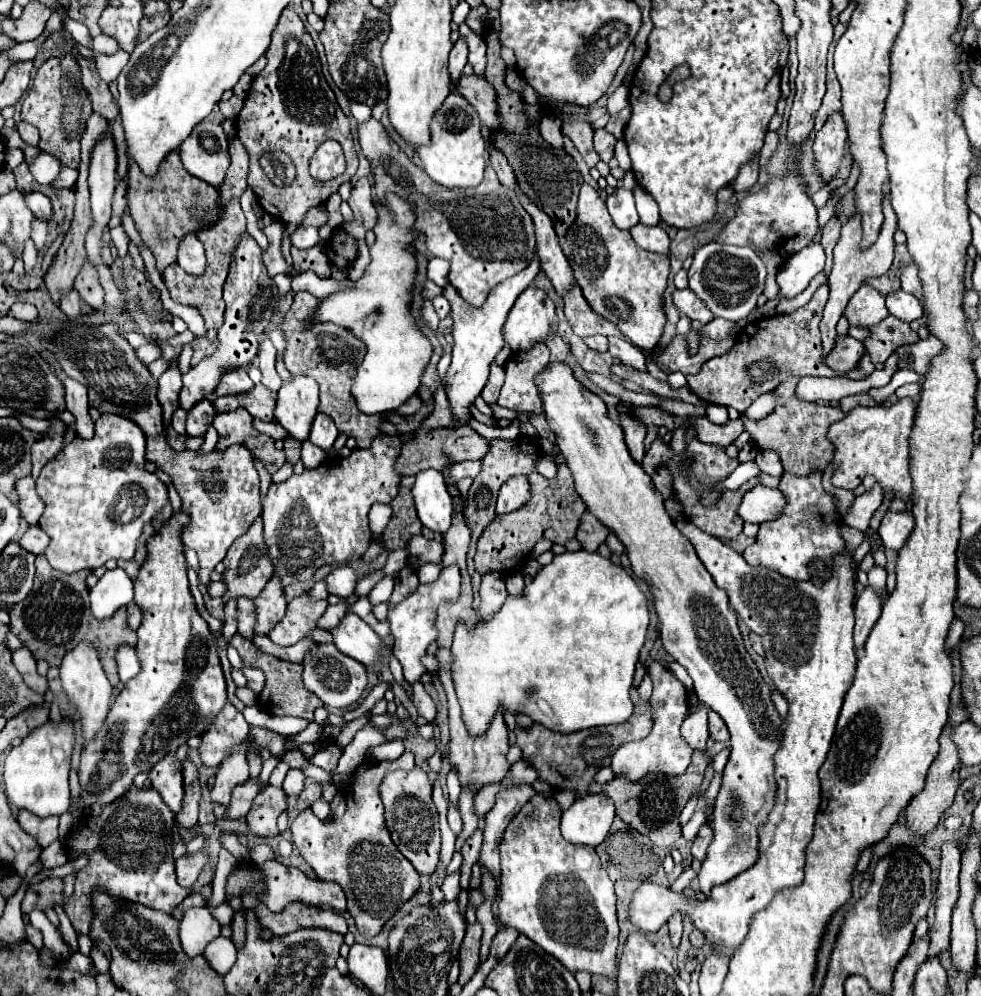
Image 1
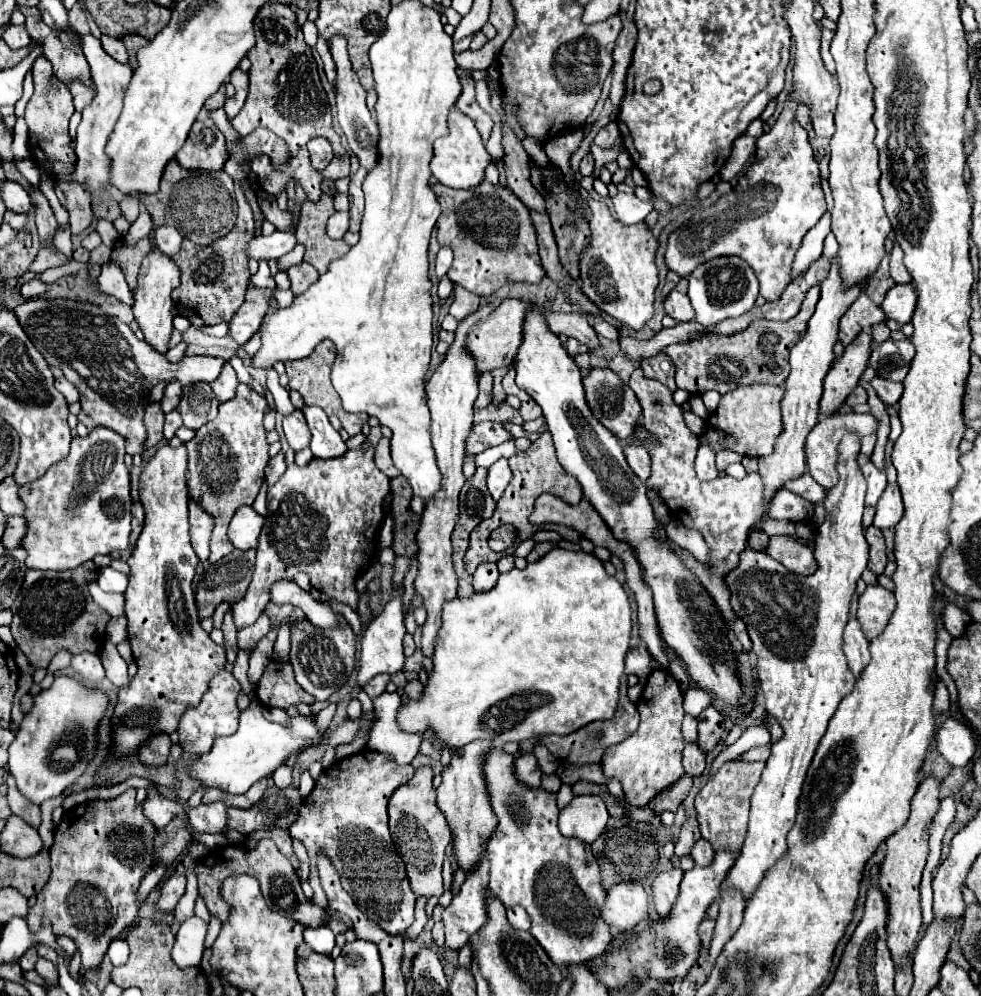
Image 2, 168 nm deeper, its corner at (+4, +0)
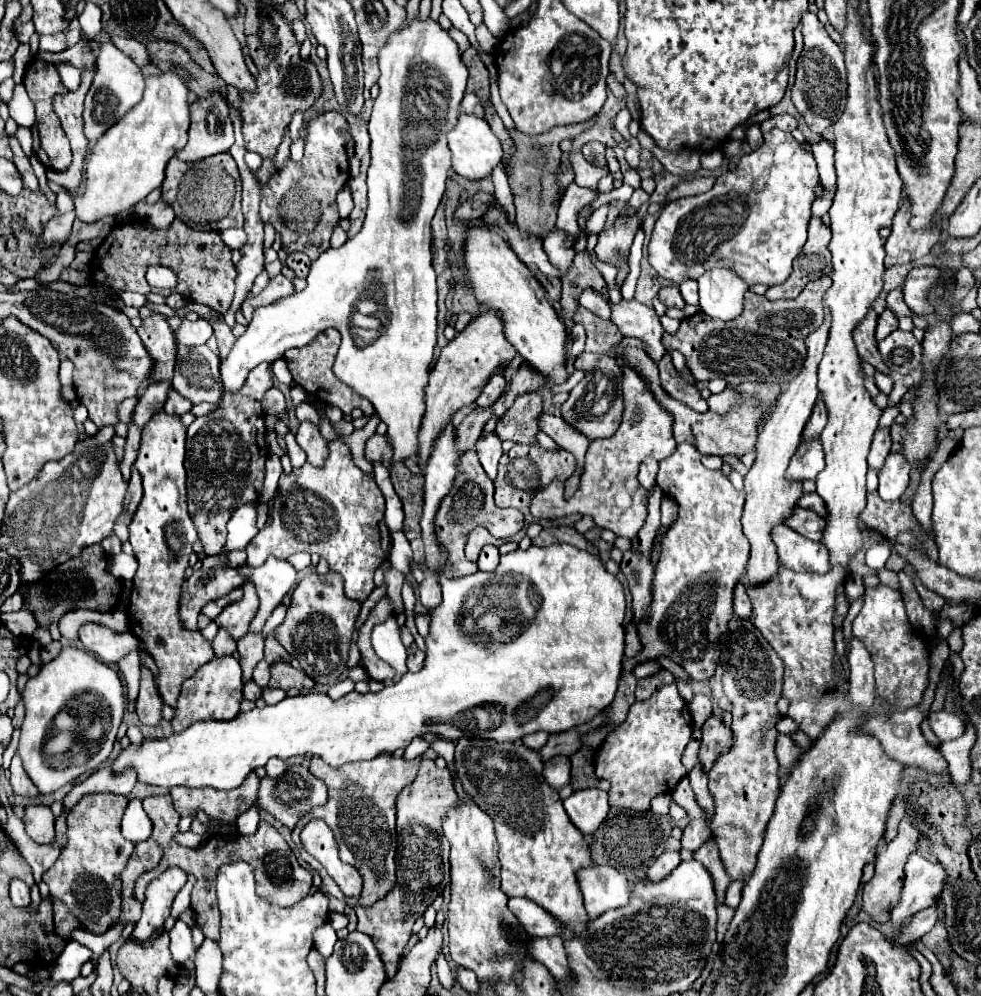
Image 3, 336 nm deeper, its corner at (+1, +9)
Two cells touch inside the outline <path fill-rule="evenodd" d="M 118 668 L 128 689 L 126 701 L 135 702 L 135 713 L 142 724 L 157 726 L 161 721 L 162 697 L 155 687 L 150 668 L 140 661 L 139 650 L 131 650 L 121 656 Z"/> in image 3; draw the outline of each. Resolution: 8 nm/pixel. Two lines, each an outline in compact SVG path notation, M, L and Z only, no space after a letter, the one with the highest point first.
M131 650L121 656L118 661L118 668L124 678L125 686L128 689L126 701L137 701L140 683L140 652L139 650Z
M141 663L139 694L134 710L140 722L146 726L157 726L163 719L161 712L164 702L158 688L155 687L155 678L150 668Z

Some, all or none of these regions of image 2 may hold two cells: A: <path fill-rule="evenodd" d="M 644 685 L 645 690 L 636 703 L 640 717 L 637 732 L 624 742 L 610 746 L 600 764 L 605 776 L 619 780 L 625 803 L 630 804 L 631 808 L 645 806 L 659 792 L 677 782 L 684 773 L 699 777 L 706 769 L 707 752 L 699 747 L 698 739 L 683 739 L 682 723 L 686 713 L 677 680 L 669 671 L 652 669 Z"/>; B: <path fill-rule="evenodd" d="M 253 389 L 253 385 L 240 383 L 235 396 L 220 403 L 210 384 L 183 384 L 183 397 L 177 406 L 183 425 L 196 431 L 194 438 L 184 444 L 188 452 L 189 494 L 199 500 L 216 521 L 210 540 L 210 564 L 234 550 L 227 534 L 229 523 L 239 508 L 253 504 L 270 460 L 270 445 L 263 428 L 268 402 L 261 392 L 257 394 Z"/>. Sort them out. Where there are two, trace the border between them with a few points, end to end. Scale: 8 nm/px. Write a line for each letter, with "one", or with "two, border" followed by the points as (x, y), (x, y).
A: two, border (684, 741), (681, 750), (681, 764), (684, 772)
B: two, border (220, 403), (216, 415), (196, 431)

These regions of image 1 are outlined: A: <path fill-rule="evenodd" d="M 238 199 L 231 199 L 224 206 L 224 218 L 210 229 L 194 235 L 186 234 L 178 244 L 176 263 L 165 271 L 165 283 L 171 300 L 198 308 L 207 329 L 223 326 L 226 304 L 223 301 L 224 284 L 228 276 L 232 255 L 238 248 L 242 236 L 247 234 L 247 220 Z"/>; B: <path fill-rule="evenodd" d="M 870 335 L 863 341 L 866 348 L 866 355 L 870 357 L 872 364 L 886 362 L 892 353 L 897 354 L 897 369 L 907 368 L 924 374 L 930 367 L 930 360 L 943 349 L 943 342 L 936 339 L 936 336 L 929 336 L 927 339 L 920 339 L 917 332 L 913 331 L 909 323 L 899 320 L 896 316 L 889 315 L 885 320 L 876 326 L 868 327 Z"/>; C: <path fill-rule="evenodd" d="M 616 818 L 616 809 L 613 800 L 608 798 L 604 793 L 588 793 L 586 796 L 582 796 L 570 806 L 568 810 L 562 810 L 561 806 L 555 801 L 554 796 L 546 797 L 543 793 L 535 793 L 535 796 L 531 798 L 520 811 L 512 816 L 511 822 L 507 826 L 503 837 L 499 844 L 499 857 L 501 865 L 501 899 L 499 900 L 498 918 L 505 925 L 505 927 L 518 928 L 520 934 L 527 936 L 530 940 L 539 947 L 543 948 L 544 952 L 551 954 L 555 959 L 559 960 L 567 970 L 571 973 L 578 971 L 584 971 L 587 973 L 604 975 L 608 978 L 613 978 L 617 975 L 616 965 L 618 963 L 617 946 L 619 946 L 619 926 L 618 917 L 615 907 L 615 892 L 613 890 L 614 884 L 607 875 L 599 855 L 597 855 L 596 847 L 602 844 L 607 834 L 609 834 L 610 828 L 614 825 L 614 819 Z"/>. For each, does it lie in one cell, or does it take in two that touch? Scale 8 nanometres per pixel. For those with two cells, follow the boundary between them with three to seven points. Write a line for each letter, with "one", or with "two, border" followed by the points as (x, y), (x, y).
A: two, border (196, 235), (196, 238), (203, 246), (206, 260), (203, 270), (193, 275), (175, 263)
B: two, border (919, 339), (900, 345), (894, 352)
C: two, border (564, 811), (559, 819), (559, 830), (562, 837), (573, 843), (595, 847)

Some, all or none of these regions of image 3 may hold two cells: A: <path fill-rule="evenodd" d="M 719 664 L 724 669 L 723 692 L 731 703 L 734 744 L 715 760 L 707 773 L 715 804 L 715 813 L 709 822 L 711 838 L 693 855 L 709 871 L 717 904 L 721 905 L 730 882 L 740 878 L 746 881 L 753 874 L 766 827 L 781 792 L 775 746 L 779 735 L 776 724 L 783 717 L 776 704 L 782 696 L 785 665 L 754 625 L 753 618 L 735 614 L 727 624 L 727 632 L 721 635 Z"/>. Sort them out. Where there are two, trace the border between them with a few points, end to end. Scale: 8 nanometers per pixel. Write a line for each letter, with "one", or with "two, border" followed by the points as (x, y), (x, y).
A: two, border (711, 837), (717, 847), (725, 871), (732, 880)

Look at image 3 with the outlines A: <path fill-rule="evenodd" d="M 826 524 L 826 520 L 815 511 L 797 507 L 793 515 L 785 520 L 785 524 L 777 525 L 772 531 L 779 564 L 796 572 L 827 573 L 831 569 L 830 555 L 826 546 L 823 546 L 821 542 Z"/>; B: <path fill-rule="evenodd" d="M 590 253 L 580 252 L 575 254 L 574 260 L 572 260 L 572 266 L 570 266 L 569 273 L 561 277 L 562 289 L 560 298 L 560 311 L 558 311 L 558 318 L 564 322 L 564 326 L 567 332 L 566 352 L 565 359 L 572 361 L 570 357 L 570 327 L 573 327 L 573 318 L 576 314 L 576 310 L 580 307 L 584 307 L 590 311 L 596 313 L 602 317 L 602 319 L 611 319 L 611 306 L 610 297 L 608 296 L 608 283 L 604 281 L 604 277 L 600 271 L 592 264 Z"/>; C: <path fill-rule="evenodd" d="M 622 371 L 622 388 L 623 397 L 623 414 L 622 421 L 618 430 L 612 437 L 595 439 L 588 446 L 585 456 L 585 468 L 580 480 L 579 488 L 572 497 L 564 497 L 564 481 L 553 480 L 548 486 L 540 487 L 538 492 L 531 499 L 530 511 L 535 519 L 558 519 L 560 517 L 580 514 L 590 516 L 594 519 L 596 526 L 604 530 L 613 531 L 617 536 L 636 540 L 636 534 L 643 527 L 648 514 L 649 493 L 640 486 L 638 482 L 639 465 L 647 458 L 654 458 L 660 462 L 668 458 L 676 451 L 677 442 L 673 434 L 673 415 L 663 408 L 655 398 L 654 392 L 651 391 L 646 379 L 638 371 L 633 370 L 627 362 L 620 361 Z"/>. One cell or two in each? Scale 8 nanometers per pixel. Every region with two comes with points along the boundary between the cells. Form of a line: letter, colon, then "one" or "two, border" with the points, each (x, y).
A: two, border (784, 524), (812, 540), (820, 541)
B: two, border (608, 302), (598, 292), (587, 288), (578, 298), (581, 306)
C: one

